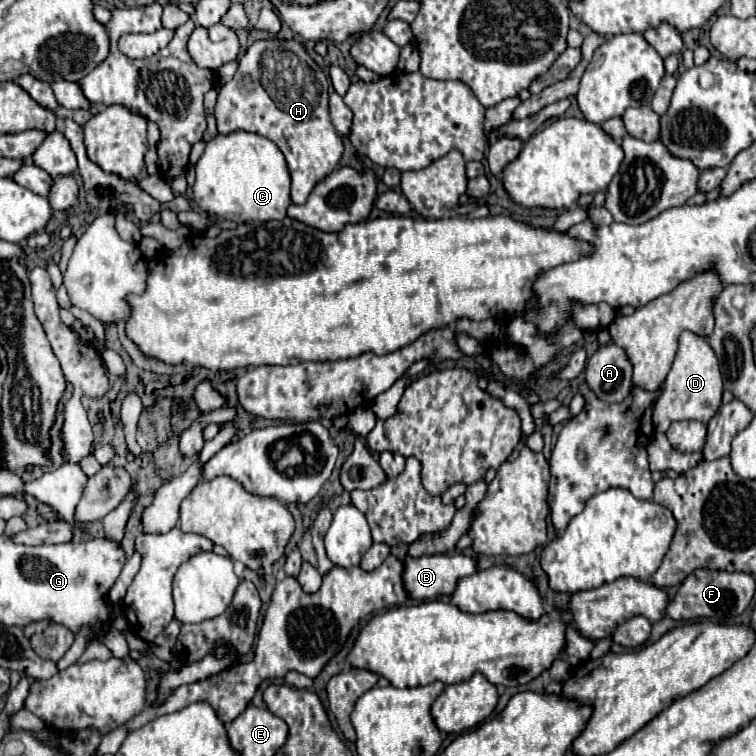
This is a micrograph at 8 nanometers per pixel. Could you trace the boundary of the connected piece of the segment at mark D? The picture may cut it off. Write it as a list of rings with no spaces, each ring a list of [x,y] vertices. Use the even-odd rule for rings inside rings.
[[[683,331],[679,337],[679,349],[677,357],[673,361],[673,367],[663,383],[663,393],[655,403],[653,411],[653,425],[657,433],[665,433],[673,421],[683,419],[697,419],[707,423],[715,411],[721,405],[721,393],[723,393],[723,381],[719,371],[719,361],[707,343],[705,337],[695,335],[691,331]]]

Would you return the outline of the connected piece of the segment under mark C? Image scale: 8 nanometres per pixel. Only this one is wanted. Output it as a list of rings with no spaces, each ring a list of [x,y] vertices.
[[[247,131],[217,135],[211,141],[207,141],[207,147],[195,165],[195,171],[197,171],[197,179],[193,185],[193,199],[209,215],[217,215],[217,217],[239,221],[239,223],[257,221],[257,219],[261,219],[261,221],[285,219],[285,211],[291,203],[291,199],[289,199],[291,179],[289,179],[289,171],[287,171],[283,153],[267,137],[261,137],[257,133],[247,133]]]

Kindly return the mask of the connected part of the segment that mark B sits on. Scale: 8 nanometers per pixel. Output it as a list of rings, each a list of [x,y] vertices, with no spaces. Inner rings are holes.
[[[437,553],[407,557],[403,583],[407,593],[417,601],[451,595],[461,577],[477,571],[477,561],[463,553]]]

